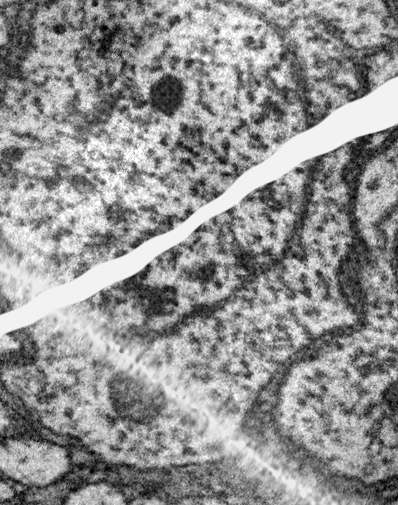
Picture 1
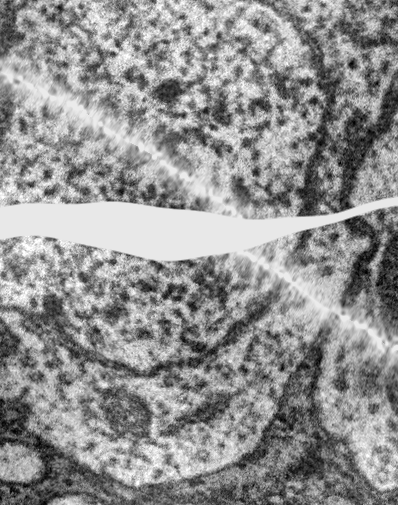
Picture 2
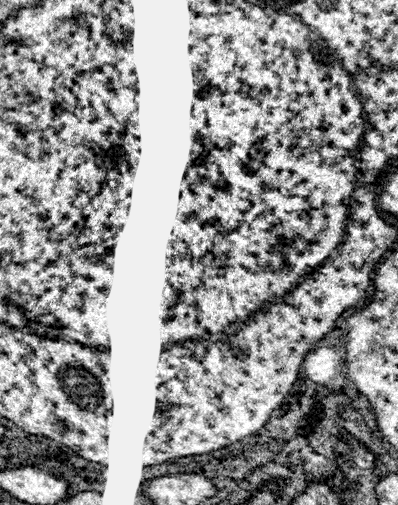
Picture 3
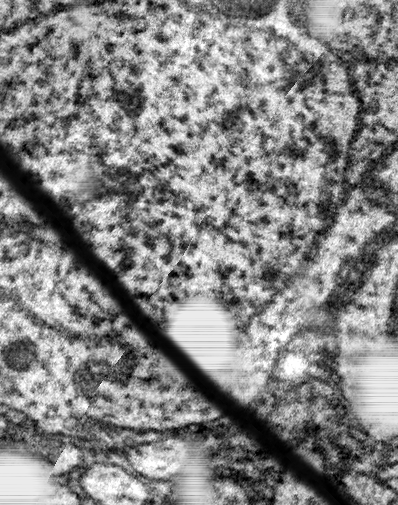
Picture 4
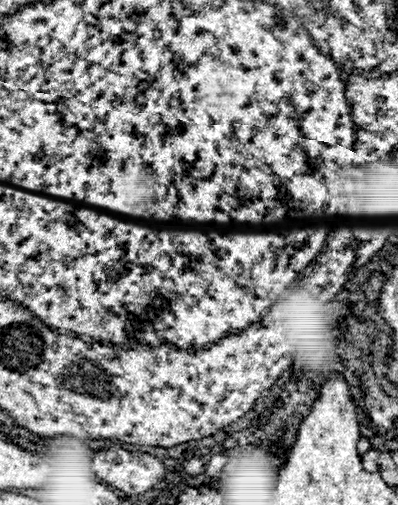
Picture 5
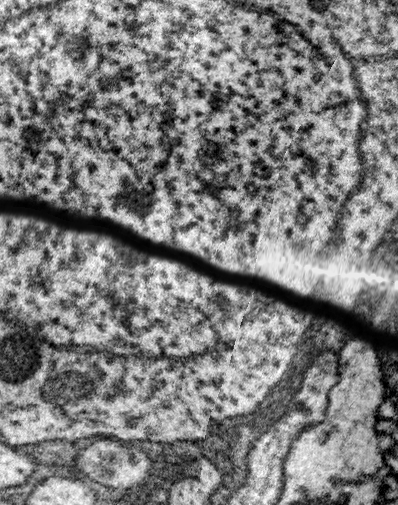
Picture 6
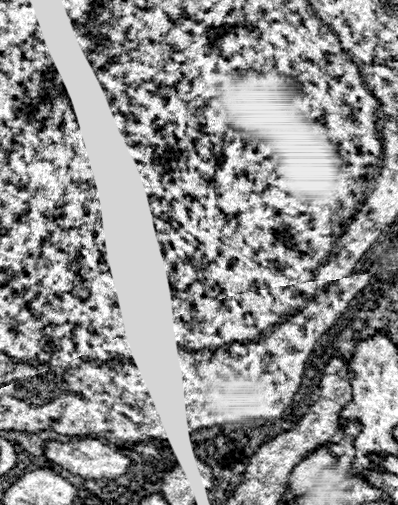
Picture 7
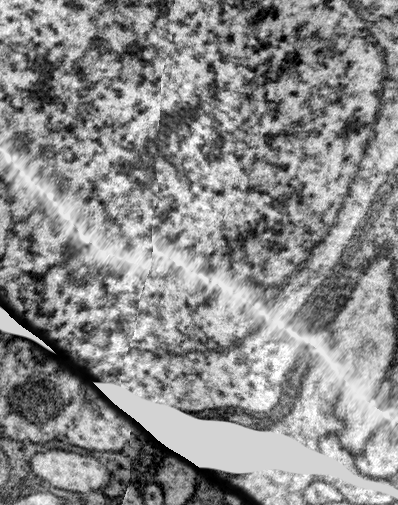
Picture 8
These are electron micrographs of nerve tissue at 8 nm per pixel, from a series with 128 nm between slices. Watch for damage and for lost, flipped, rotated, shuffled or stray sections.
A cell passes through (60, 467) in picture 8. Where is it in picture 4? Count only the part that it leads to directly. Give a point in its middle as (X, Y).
(166, 460)

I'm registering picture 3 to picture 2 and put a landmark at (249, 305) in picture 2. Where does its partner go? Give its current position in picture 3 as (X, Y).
(253, 286)

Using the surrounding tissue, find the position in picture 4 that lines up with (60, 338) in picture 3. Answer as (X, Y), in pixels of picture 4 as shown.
(101, 330)

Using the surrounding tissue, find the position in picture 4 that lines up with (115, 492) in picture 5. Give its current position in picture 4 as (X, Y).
(125, 471)

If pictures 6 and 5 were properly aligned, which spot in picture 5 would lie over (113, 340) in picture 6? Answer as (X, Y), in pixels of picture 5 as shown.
(114, 333)

